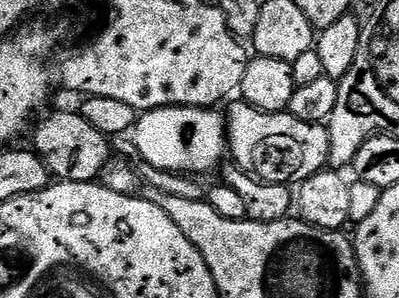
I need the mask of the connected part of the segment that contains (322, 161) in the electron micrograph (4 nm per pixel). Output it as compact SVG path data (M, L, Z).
M243 100L233 101L228 108L227 153L239 169L253 178L264 182L299 184L328 166L330 136L327 125L306 124L287 112L267 114Z

